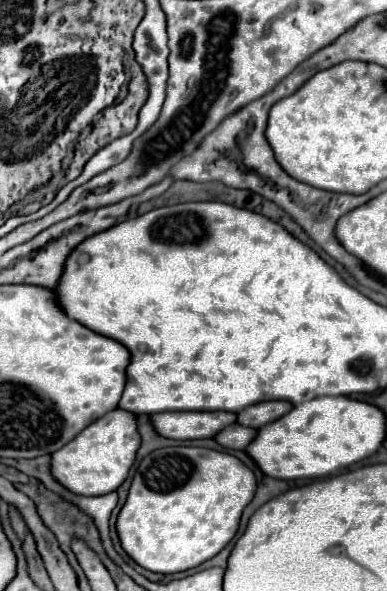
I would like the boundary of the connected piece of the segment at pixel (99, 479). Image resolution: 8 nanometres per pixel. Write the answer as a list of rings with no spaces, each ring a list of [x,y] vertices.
[[[113,410],[95,420],[87,430],[81,430],[61,450],[51,454],[51,476],[65,490],[81,496],[103,496],[115,492],[127,478],[129,468],[135,462],[137,448],[141,444],[135,416],[127,410]]]

